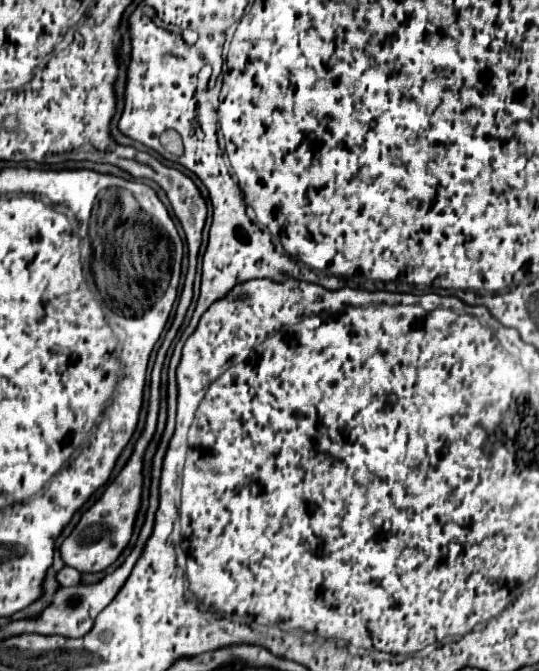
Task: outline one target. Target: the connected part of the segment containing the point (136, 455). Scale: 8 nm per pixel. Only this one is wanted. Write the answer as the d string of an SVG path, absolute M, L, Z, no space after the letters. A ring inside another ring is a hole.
M152 377L146 427L144 427L144 433L138 439L136 447L134 447L134 453L132 453L130 461L118 473L118 477L114 479L114 483L110 483L106 487L104 495L82 515L80 523L74 527L74 531L64 539L64 543L60 547L62 559L68 565L68 567L64 567L58 573L58 581L60 581L62 587L80 585L82 583L82 575L80 573L100 573L100 571L108 569L112 563L116 563L116 559L128 547L128 543L132 539L132 533L134 533L136 517L138 517L138 511L140 511L140 505L142 505L142 489L144 489L142 461L144 461L144 453L146 453L146 449L148 449L154 433L156 433L158 411L160 411L160 377Z

